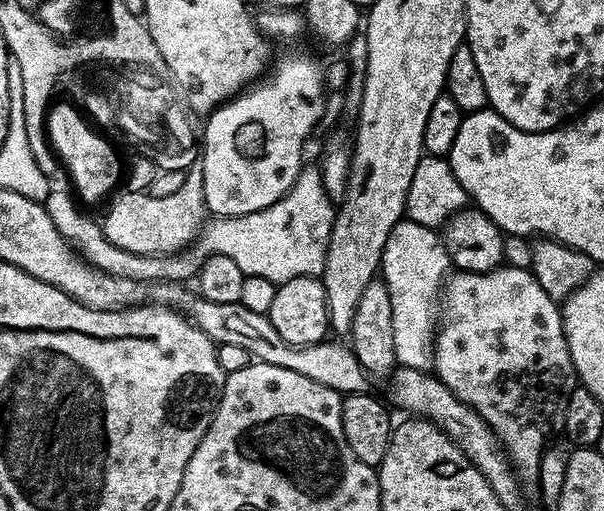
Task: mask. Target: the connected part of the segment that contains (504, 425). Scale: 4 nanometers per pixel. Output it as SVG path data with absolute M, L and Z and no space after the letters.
M503 265L484 273L458 271L451 274L440 296L440 326L434 336L432 350L433 374L441 383L448 385L464 405L476 409L476 413L488 421L518 478L522 481L537 480L550 434L563 430L568 397L572 397L579 381L568 353L559 304L540 289L540 281L536 281L534 272L524 267Z

